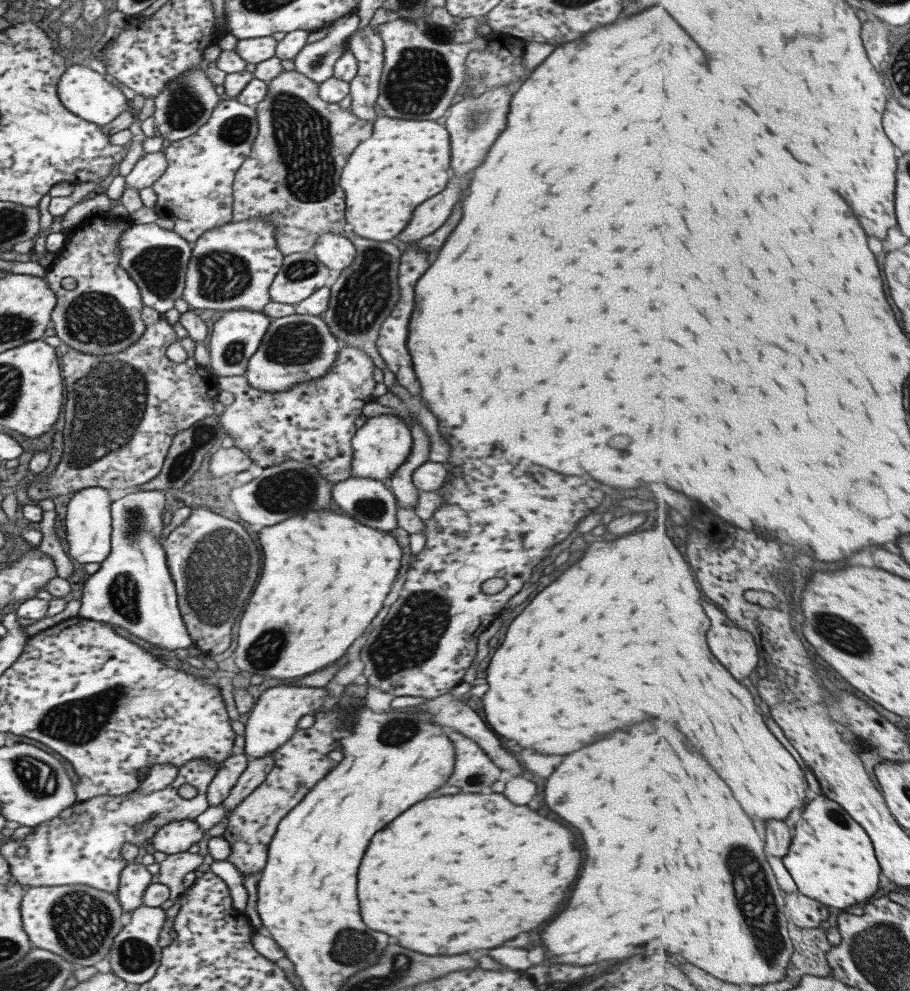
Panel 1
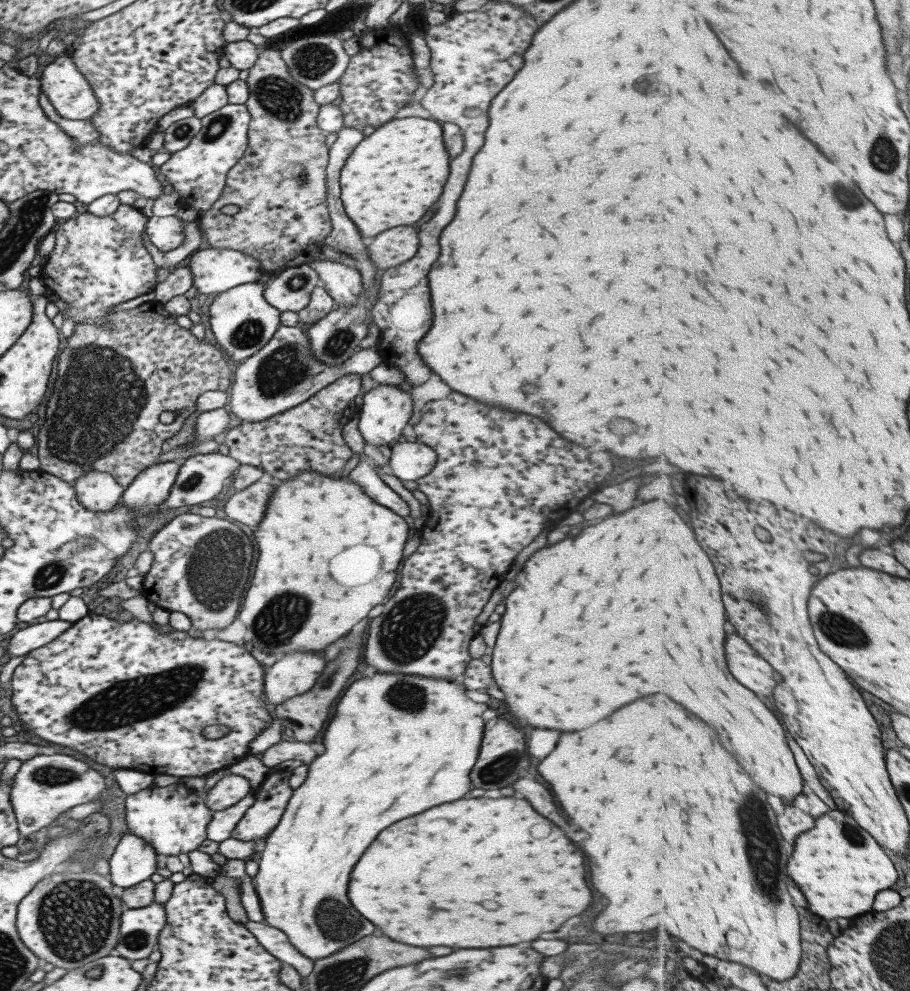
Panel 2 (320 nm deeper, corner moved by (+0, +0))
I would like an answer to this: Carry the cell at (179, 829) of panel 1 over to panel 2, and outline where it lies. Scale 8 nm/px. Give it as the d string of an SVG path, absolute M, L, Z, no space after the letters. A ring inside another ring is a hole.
M181 781L166 787L154 785L126 796L124 822L127 830L145 839L156 854L165 856L185 854L196 849L205 840L205 828L211 820L212 811L204 803L201 795L189 792Z

